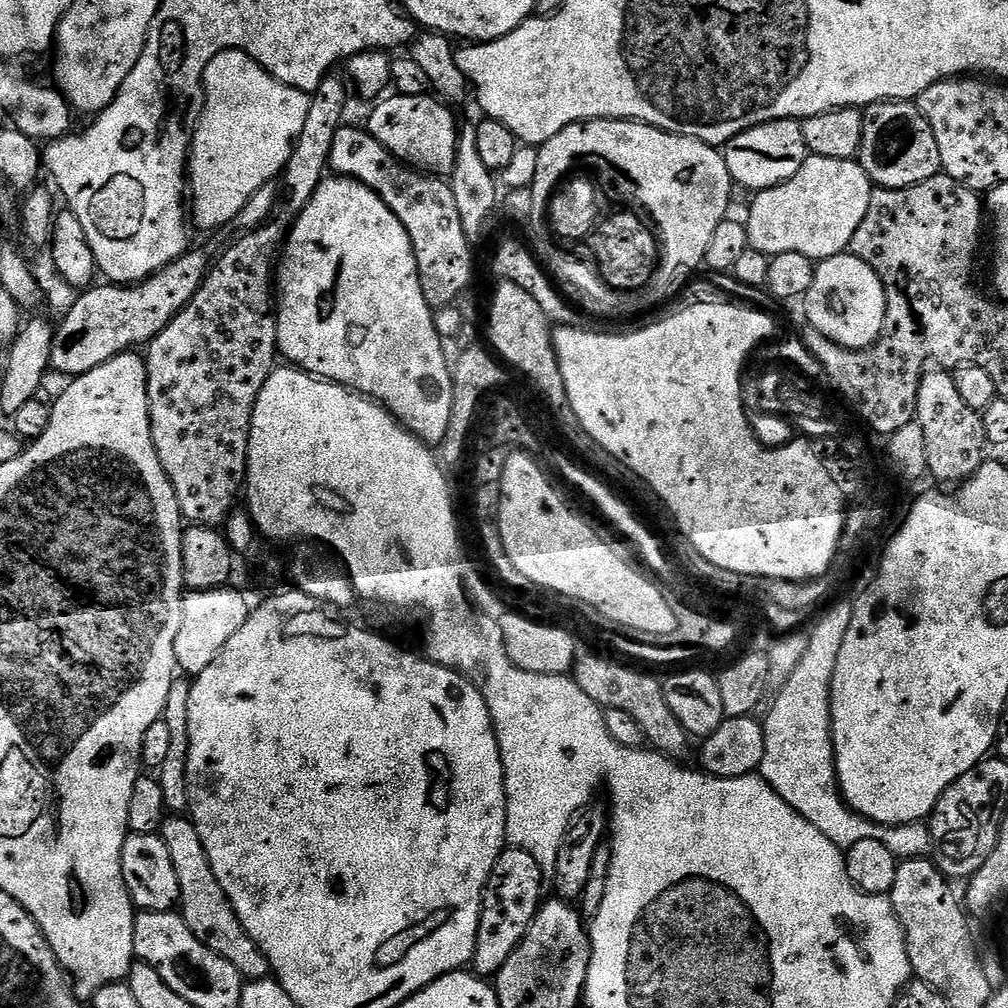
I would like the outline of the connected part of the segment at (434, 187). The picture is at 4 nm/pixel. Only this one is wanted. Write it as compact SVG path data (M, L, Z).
M341 126L334 134L334 146L328 159L331 171L338 176L349 176L362 182L406 226L414 250L414 258L420 275L422 294L431 308L440 309L455 305L463 292L469 291L472 280L472 248L470 237L462 230L462 218L458 218L458 202L454 202L454 190L447 179L413 170L392 156L391 151L378 142L363 127Z

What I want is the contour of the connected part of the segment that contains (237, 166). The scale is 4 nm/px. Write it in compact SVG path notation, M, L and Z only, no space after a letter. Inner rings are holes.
M220 52L208 63L202 85L202 111L194 128L190 149L190 212L195 227L196 224L200 228L231 225L232 219L238 210L246 206L248 199L263 184L275 181L283 173L292 146L298 134L302 134L302 125L306 122L311 101L309 93L276 80L244 52Z

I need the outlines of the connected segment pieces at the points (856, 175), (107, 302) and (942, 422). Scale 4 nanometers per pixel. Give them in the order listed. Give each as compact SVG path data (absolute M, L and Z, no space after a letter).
M809 155L808 160L786 182L755 193L748 208L748 243L769 258L778 254L806 254L814 262L848 252L850 238L870 206L872 179L855 159L839 160Z
M193 247L191 250L183 252L174 262L170 262L162 270L158 270L153 276L147 276L139 284L113 284L111 282L100 282L95 286L81 291L80 296L72 304L72 309L64 316L64 321L52 334L52 349L50 350L50 368L53 373L61 372L67 378L75 378L110 362L110 358L121 356L123 352L130 352L146 346L170 322L181 310L198 294L202 282L208 276L210 267L210 256L202 249Z
M928 370L921 375L915 420L922 426L922 435L926 438L926 462L931 479L945 480L946 483L952 484L951 486L956 486L980 469L986 459L984 448L989 447L984 429L984 418L981 413L970 410L966 402L962 402L962 397L958 394L958 386L954 386L951 371Z

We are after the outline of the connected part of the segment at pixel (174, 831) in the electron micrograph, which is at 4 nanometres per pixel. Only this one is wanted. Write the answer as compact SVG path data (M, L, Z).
M168 818L158 833L166 842L166 850L170 850L170 862L174 862L174 874L178 874L180 917L190 926L194 938L202 942L218 958L226 958L234 970L243 976L245 981L262 980L269 975L270 969L266 954L254 946L250 934L242 930L242 922L238 922L238 914L234 914L234 906L230 906L230 898L226 898L226 890L218 886L218 878L214 878L214 870L210 870L210 858L206 858L206 846L202 846L202 838L198 838L198 830L188 818Z

